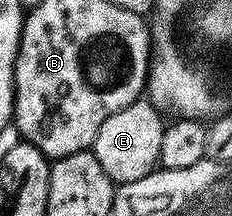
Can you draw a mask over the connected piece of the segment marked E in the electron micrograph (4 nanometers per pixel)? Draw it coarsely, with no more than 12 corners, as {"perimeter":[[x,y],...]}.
{"perimeter":[[150,101],[113,113],[94,152],[116,185],[159,167],[164,116]]}

